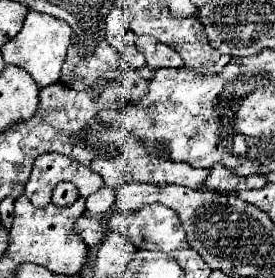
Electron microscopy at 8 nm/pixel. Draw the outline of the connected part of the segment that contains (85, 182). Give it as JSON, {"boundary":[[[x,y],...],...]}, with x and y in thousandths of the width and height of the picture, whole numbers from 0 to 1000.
{"boundary":[[[167,550],[131,572],[87,701],[127,745],[167,745],[182,734],[196,673],[218,651],[269,658],[291,709],[320,709],[371,673],[364,629],[349,629],[335,608],[218,550]]]}

